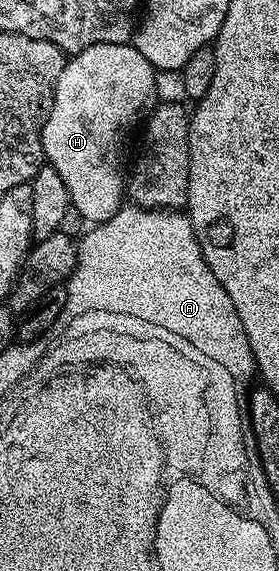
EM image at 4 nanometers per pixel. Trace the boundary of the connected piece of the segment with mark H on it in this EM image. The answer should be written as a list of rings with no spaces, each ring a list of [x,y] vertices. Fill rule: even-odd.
[[[91,45],[82,52],[69,56],[64,62],[64,70],[58,75],[50,115],[42,127],[42,147],[44,160],[62,175],[66,183],[71,208],[84,216],[85,222],[99,223],[115,215],[126,201],[126,169],[120,166],[120,152],[124,140],[132,129],[132,124],[149,108],[148,100],[155,98],[154,75],[156,70],[133,45]]]

